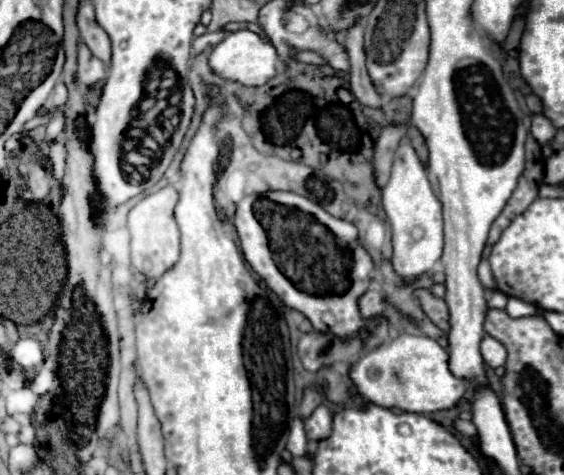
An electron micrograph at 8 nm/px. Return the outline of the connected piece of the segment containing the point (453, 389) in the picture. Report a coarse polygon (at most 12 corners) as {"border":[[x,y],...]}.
{"border":[[407,333],[359,357],[365,401],[425,415],[455,409],[467,379],[447,349]]}

